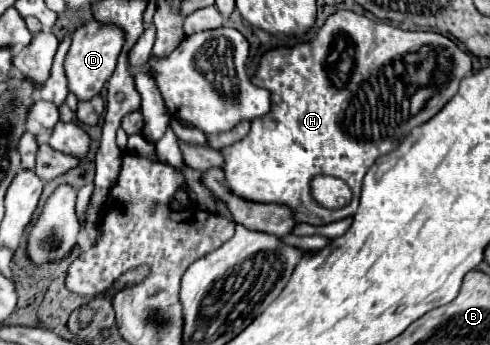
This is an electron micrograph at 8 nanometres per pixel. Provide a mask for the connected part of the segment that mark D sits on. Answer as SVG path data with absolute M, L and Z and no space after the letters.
M90 20L74 32L72 46L66 54L64 68L68 78L68 88L78 96L78 100L88 100L96 96L110 74L116 68L116 60L124 48L124 32L114 24L100 24L98 20Z

